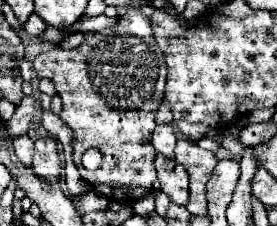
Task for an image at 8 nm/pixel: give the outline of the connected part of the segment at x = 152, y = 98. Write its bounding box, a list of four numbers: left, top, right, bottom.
[33,30,165,204]

